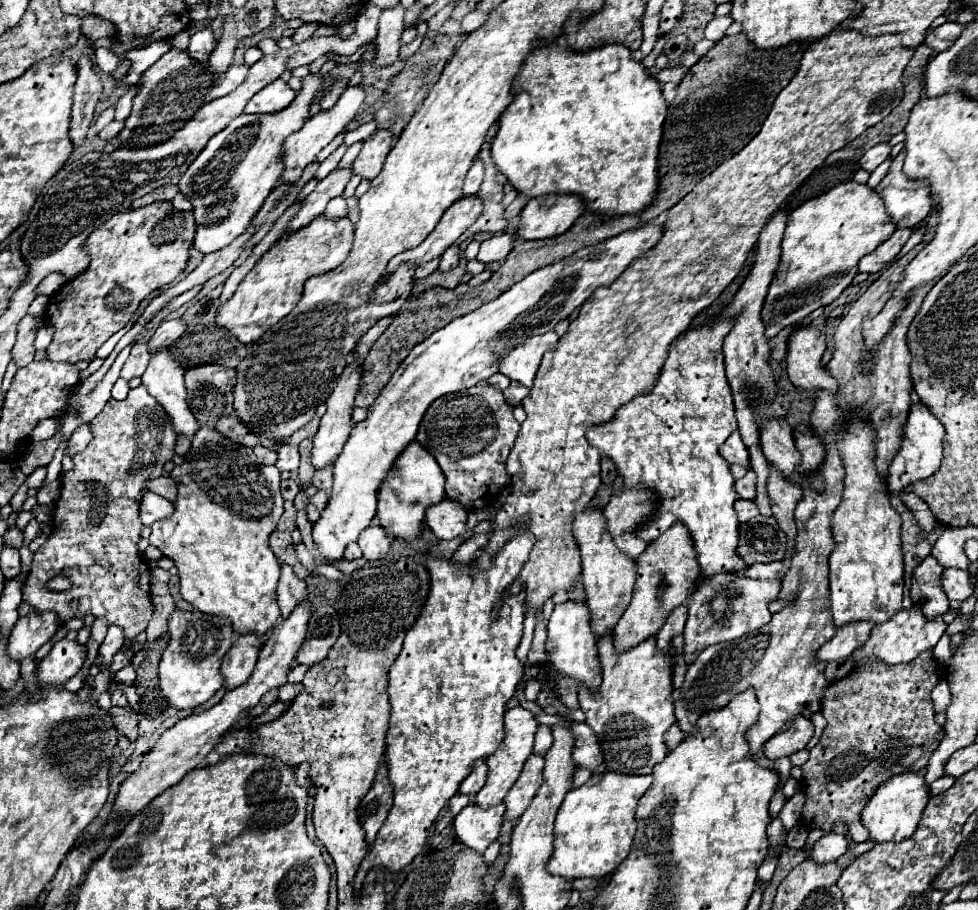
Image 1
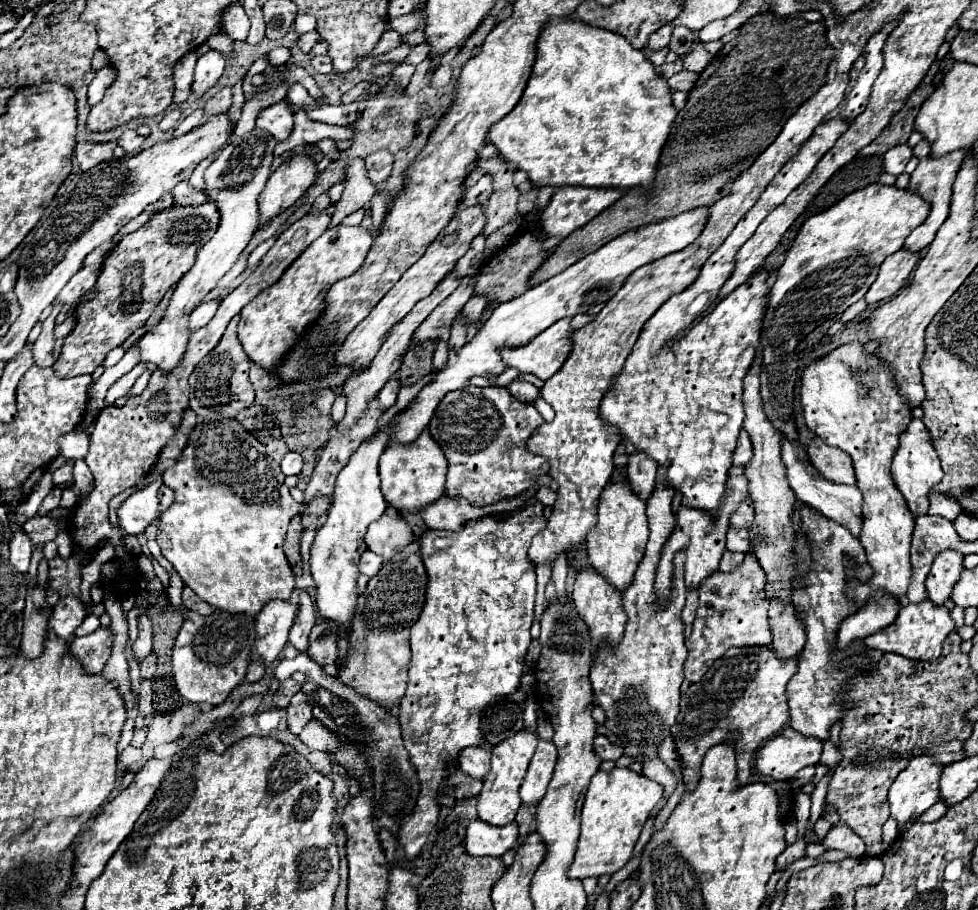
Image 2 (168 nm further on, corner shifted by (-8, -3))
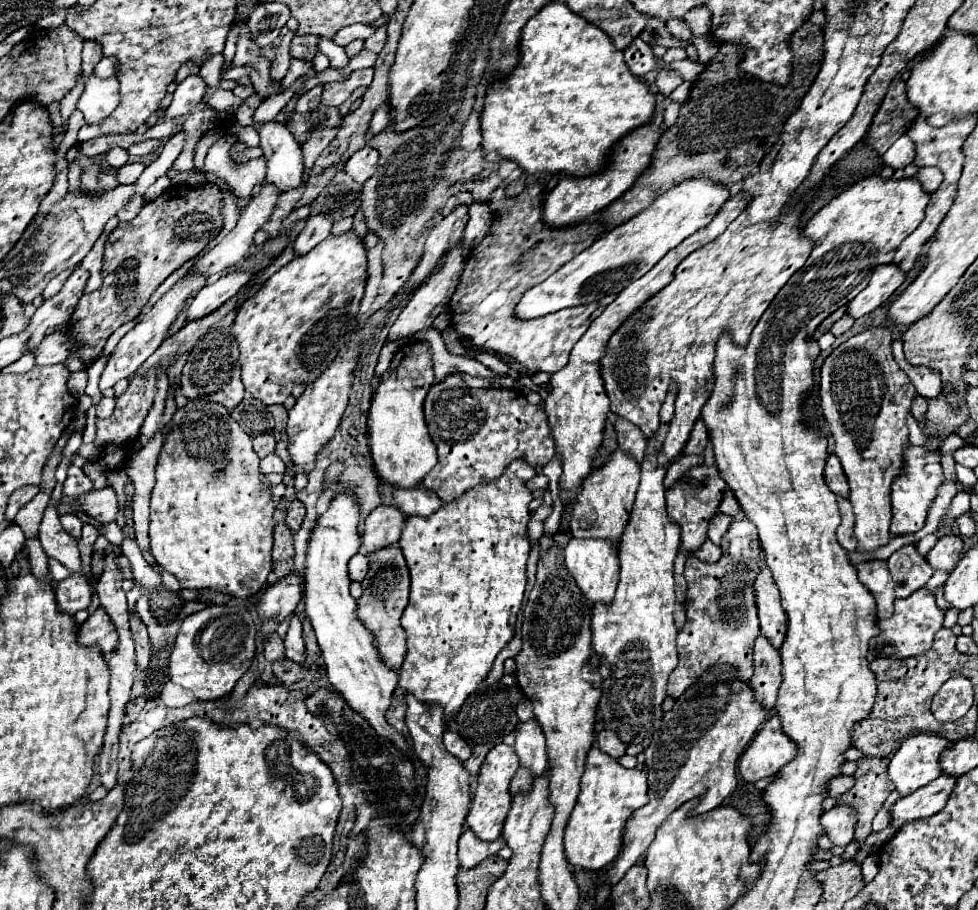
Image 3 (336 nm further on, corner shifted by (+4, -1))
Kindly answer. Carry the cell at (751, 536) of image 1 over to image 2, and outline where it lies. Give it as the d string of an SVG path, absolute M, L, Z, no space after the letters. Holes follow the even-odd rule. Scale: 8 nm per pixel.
M728 528L728 536L726 536L726 548L732 552L750 552L752 550L752 540L748 530L744 528Z

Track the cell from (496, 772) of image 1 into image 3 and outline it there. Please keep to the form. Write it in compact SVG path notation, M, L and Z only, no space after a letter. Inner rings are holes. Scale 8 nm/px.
M496 744L488 756L484 758L484 764L480 768L480 774L478 774L478 786L476 786L476 794L470 802L470 816L466 816L466 822L470 826L470 830L480 838L480 840L496 840L500 834L502 834L502 826L504 826L504 820L510 812L510 804L512 804L512 798L508 794L508 786L510 786L510 780L512 776L516 774L518 770L518 756L516 756L516 750L514 746L508 746L508 744Z

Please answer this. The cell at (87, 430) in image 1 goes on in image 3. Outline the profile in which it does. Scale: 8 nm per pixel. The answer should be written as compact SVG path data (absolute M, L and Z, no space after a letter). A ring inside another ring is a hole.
M24 486L24 488L18 488L12 496L10 496L10 502L8 502L8 510L6 510L6 518L8 520L14 520L16 512L26 506L38 492L40 488L38 486Z

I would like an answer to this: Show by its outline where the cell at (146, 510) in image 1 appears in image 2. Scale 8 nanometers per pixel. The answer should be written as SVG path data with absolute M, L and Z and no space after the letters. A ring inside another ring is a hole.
M156 478L148 488L136 490L130 494L118 508L118 522L120 528L128 534L142 532L152 520L160 516L158 512L158 486L162 484L162 478Z

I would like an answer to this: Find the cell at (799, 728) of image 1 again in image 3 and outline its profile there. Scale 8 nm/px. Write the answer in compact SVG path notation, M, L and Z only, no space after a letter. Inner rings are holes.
M774 714L762 724L752 744L748 744L748 748L740 756L738 770L746 782L758 782L766 776L776 774L794 756L796 744L792 744L788 736L784 736L780 728L780 718Z

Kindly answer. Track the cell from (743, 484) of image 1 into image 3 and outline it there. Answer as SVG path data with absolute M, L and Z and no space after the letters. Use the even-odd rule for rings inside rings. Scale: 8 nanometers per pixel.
M696 466L688 472L688 476L700 480L700 486L694 488L694 486L686 484L684 480L680 480L670 490L666 490L666 502L668 502L668 516L682 530L680 552L694 554L696 548L700 548L700 544L704 544L704 538L708 538L708 524L710 524L712 516L718 512L720 500L726 490L726 482L720 476L720 472L716 472L716 466Z

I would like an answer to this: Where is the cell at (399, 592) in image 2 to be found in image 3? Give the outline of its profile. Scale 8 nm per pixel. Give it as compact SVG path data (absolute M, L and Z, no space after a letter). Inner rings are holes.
M398 546L376 550L376 552L372 552L372 556L368 556L368 560L370 560L370 570L368 570L366 578L362 580L364 592L356 606L358 620L372 632L380 660L388 668L398 670L404 660L404 654L406 654L406 634L400 626L400 616L408 604L408 594L410 594L408 566L406 566L406 560Z

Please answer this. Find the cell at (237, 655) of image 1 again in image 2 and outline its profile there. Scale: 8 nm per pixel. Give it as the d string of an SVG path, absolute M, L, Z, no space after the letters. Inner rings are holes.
M270 600L256 616L256 648L252 660L272 664L288 642L288 632L296 618L298 604L290 600Z

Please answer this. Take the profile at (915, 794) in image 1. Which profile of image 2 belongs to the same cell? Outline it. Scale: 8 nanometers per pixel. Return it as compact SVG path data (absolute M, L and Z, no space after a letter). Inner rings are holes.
M916 756L894 780L888 802L898 824L908 822L938 802L938 780L944 766L930 756Z

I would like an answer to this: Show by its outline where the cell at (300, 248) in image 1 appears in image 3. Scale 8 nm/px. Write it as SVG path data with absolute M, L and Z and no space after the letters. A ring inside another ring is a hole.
M352 230L342 236L330 234L308 254L294 256L270 276L260 290L238 308L232 324L232 336L240 348L244 388L264 404L282 404L292 394L294 384L306 384L320 376L344 346L346 334L356 326L354 318L364 296L366 278L366 248Z

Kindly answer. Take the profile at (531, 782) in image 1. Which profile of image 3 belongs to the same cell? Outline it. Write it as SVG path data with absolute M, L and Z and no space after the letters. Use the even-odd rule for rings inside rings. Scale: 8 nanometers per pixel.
M536 720L520 722L518 732L516 732L516 754L520 758L520 766L528 768L532 778L540 778L546 768L546 744L544 744L544 734L542 728Z

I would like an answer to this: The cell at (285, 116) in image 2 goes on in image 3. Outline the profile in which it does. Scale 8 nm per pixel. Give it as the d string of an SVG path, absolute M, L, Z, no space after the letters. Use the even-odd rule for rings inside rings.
M264 122L258 128L260 148L266 158L266 182L274 184L280 192L296 188L302 182L304 162L300 144L294 140L286 124L282 122Z

